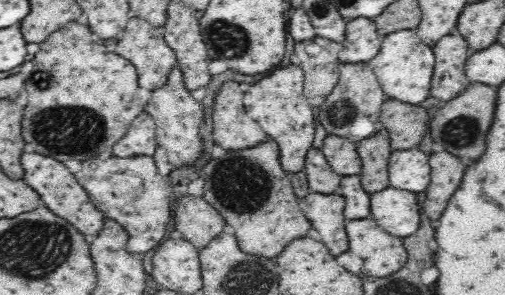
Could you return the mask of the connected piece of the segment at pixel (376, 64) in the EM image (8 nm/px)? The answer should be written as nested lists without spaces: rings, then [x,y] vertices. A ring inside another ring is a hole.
[[[402,29],[394,31],[381,38],[382,51],[368,63],[384,93],[392,99],[406,101],[406,103],[422,103],[430,95],[430,81],[432,81],[432,69],[434,69],[434,53],[428,45],[419,38],[417,31],[411,29]]]

